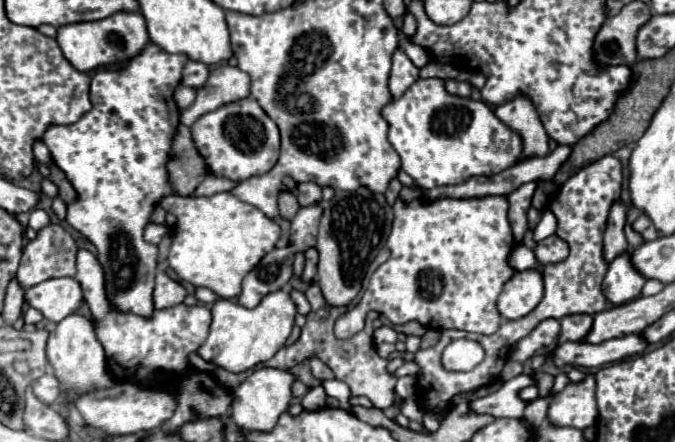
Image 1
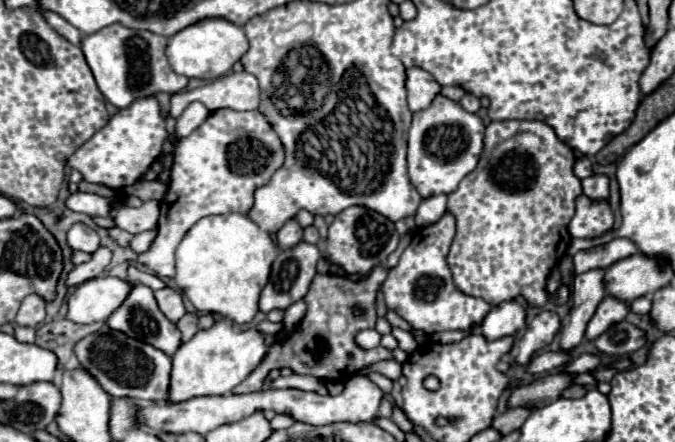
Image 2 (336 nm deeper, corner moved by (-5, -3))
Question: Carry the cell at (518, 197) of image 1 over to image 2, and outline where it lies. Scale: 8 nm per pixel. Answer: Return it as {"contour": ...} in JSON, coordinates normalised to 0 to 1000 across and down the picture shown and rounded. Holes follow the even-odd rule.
{"contour":[[[729,274],[717,305],[720,324],[708,378],[684,405],[673,437],[664,441],[664,477],[676,491],[676,536],[664,577],[673,640],[684,663],[711,672],[729,690],[773,667],[782,686],[803,695],[812,681],[809,627],[839,577],[850,450],[862,437],[859,405],[847,391],[853,364],[850,342],[803,274]]]}

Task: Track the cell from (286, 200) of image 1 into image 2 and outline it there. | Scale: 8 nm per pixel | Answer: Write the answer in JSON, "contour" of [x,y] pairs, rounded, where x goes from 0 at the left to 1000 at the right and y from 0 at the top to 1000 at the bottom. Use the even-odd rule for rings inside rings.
{"contour":[[[430,495],[427,505],[421,505],[421,514],[409,527],[409,541],[412,541],[412,559],[415,563],[427,563],[427,559],[436,559],[439,550],[447,545],[447,514],[439,495]]]}

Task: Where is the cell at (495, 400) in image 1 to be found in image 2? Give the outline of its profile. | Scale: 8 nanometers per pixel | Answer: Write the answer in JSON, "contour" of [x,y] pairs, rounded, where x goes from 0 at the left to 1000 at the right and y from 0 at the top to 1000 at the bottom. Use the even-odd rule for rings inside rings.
{"contour":[[[865,799],[853,812],[847,812],[833,844],[841,844],[841,848],[859,848],[859,844],[874,844],[880,839],[883,830],[889,826],[889,808],[886,803],[877,803],[877,799]]]}

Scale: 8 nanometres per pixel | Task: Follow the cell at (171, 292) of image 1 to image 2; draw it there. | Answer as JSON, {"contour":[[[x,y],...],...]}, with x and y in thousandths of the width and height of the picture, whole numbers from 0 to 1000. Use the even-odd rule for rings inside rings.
{"contour":[[[243,649],[237,658],[228,658],[228,672],[234,681],[234,695],[237,704],[252,722],[252,726],[264,726],[276,699],[273,699],[273,676],[270,676],[270,663],[258,649]]]}

